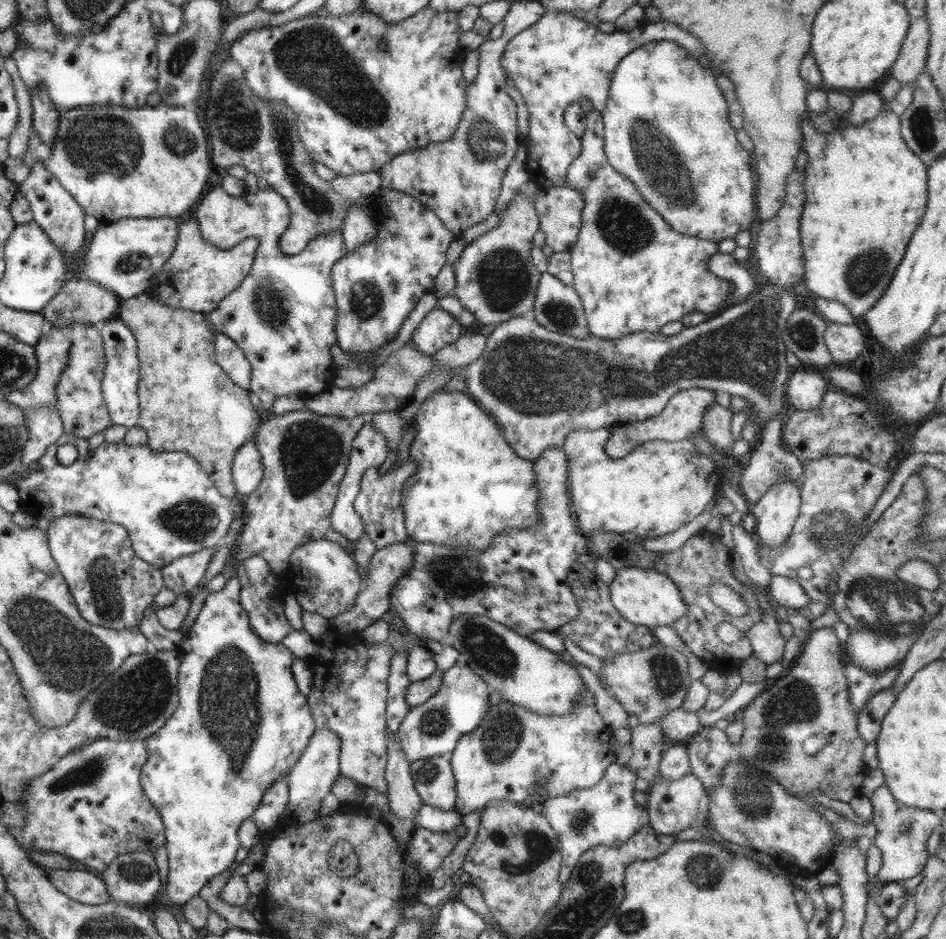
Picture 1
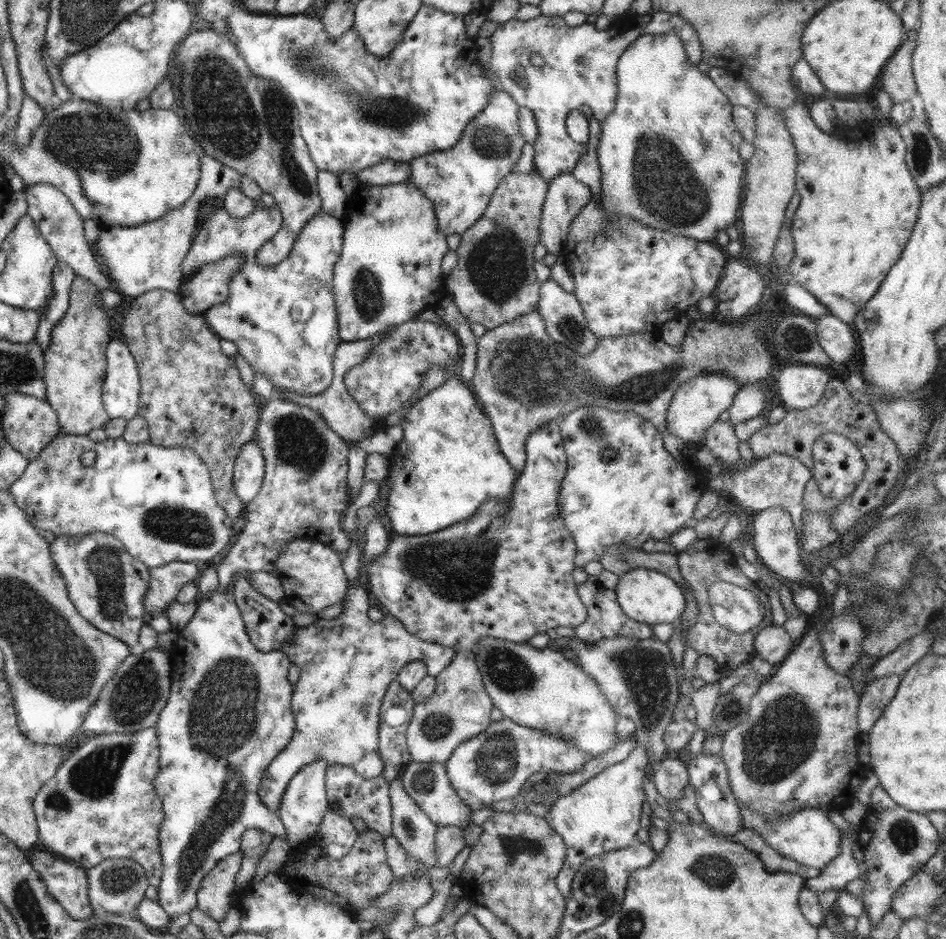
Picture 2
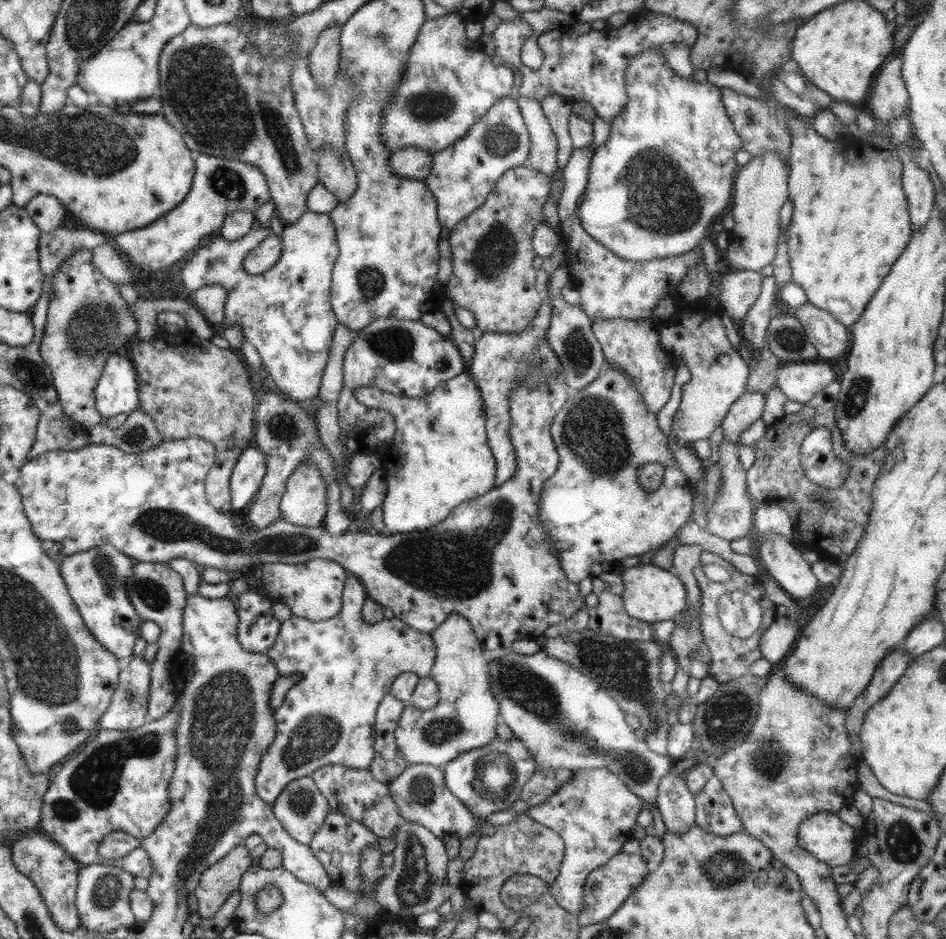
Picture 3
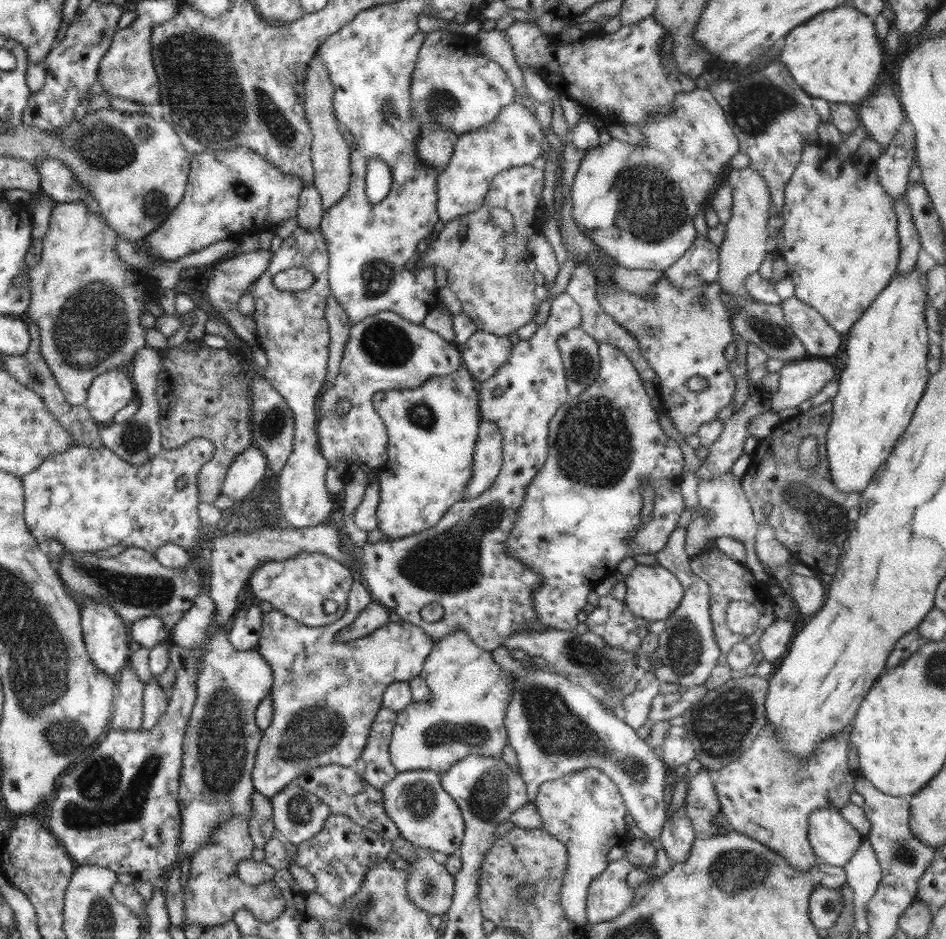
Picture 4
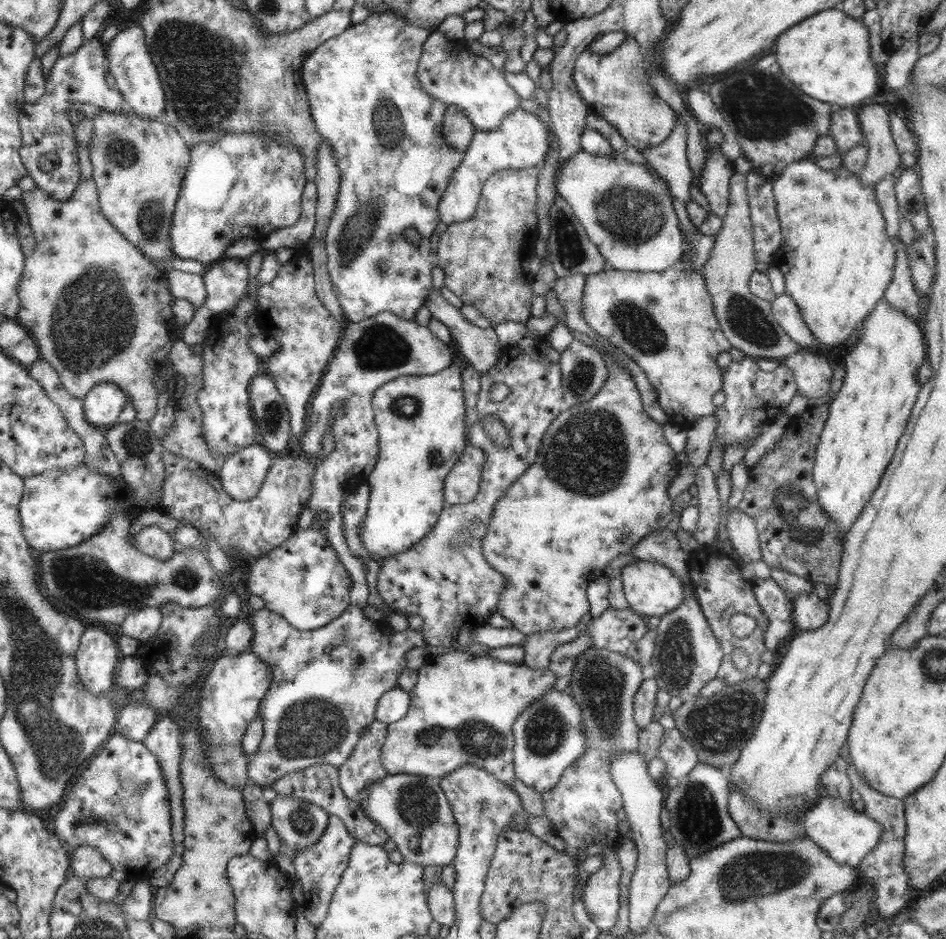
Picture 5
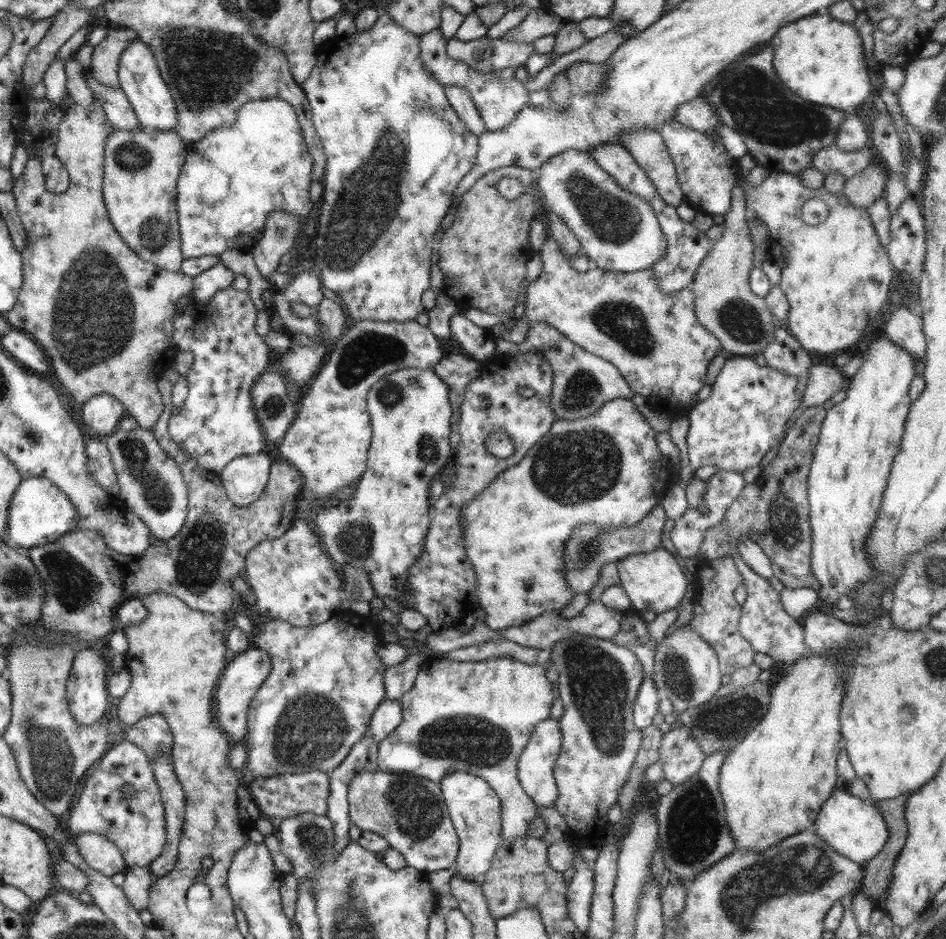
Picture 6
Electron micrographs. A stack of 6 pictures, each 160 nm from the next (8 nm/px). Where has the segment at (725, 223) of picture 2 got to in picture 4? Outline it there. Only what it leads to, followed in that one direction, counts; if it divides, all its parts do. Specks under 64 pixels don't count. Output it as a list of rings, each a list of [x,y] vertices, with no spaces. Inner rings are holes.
[[[694,88],[691,91],[682,91],[676,94],[672,104],[672,113],[652,113],[648,117],[648,121],[642,125],[640,134],[644,136],[644,141],[640,145],[630,145],[612,139],[608,144],[598,145],[594,148],[589,148],[581,161],[579,170],[574,176],[573,185],[571,186],[572,197],[572,214],[578,230],[587,238],[590,238],[594,245],[597,245],[601,250],[606,251],[617,264],[629,269],[654,269],[660,270],[663,273],[667,268],[670,268],[696,240],[697,231],[694,227],[694,217],[700,207],[707,208],[709,200],[719,182],[726,178],[729,171],[729,162],[739,152],[739,141],[732,131],[731,124],[728,123],[727,116],[724,115],[724,110],[708,89]]]

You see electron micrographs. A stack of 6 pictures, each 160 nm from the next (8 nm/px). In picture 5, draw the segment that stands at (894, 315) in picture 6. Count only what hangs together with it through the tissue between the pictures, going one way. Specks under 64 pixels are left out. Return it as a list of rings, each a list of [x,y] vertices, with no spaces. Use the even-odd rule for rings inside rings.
[[[894,237],[892,244],[897,248],[895,269],[882,300],[900,312],[907,314],[910,318],[919,320],[923,312],[923,309],[920,309],[920,304],[923,303],[923,295],[915,289],[912,282],[905,251],[908,246],[902,242],[901,237]]]

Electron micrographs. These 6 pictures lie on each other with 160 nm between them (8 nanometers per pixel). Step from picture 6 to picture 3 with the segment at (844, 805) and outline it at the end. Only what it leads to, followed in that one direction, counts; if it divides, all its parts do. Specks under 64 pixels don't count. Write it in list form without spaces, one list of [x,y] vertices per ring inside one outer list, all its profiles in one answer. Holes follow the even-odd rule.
[[[822,811],[811,814],[800,823],[798,838],[803,849],[807,850],[808,854],[812,854],[812,858],[818,862],[829,867],[852,864],[857,837],[854,835],[853,827],[844,823],[837,813]]]

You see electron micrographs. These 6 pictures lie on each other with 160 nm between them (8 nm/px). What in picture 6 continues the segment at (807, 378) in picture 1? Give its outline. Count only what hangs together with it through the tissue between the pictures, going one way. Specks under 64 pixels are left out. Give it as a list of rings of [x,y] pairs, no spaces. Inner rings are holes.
[[[822,364],[808,368],[808,381],[804,390],[802,406],[820,406],[828,403],[833,394],[845,389],[847,380],[839,368]]]

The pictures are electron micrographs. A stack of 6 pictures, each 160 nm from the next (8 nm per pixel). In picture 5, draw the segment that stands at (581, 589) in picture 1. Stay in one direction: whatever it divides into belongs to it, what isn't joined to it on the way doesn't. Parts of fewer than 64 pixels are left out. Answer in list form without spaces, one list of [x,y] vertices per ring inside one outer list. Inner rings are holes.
[[[608,607],[588,624],[588,632],[593,645],[602,650],[610,650],[636,661],[636,645],[649,629],[646,618],[631,609],[616,610]]]

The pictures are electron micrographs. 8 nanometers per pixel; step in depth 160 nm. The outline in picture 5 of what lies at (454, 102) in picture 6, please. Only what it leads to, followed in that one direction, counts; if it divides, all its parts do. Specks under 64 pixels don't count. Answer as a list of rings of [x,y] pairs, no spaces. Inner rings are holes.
[[[450,106],[444,112],[442,120],[444,120],[444,123],[442,123],[440,134],[442,134],[444,142],[457,151],[466,150],[470,141],[472,141],[474,132],[476,132],[468,117],[460,114],[460,110],[456,110],[456,106]]]

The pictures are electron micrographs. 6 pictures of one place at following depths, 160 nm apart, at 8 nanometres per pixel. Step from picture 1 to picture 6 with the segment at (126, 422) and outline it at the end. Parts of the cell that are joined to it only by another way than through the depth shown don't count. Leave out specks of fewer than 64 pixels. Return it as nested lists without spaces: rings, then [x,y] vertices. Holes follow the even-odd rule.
[[[96,394],[83,403],[82,416],[80,416],[80,418],[82,418],[82,422],[84,422],[90,430],[103,436],[116,431],[125,416],[127,416],[127,413],[123,409],[123,404],[117,398],[114,398],[111,394]]]

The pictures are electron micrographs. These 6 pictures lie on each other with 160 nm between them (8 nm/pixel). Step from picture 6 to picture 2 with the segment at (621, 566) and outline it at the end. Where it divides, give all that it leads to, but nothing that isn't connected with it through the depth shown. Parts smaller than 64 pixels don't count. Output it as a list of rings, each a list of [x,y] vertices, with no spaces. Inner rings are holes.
[[[635,568],[619,577],[615,589],[621,610],[632,620],[646,625],[678,624],[686,610],[682,589],[667,575],[647,568]]]

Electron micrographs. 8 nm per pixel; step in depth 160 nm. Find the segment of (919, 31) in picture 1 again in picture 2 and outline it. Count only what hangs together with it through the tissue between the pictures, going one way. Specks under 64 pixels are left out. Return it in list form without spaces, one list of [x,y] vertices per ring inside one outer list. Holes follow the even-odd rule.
[[[916,29],[906,31],[903,43],[882,70],[882,90],[892,95],[894,103],[909,102],[917,93],[912,61],[917,41]]]

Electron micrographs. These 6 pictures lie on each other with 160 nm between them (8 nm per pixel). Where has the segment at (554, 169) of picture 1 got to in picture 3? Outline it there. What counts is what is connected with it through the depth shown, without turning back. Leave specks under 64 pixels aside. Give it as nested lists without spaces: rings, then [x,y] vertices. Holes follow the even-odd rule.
[[[641,11],[629,19],[624,26],[619,29],[605,27],[596,31],[590,29],[584,34],[576,34],[572,26],[560,26],[556,29],[541,33],[536,42],[540,50],[544,54],[543,62],[537,70],[526,67],[520,60],[520,50],[530,36],[532,36],[532,27],[524,21],[521,16],[516,17],[512,21],[501,21],[498,28],[491,34],[495,44],[495,58],[506,64],[515,74],[516,86],[514,97],[526,97],[536,100],[538,104],[542,104],[542,99],[548,96],[560,96],[564,102],[573,104],[575,102],[588,102],[591,104],[596,114],[604,121],[611,122],[614,117],[620,115],[626,103],[625,89],[625,72],[629,62],[641,53],[641,50],[649,48],[659,48],[663,52],[663,57],[667,65],[678,75],[684,78],[691,78],[694,67],[691,61],[691,50],[698,38],[699,34],[695,26],[688,24],[682,20],[676,20],[667,14],[658,14],[657,12]]]

